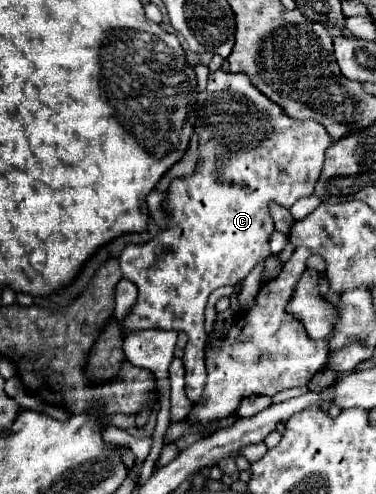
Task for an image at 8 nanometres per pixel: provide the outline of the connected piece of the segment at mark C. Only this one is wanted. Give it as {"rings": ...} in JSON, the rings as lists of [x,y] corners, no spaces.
{"rings":[[[221,69],[209,75],[209,85],[197,99],[195,133],[199,135],[197,169],[189,177],[173,179],[161,205],[167,215],[167,229],[161,229],[147,243],[127,245],[119,257],[123,277],[133,281],[139,289],[137,303],[123,321],[123,331],[175,329],[189,335],[183,365],[185,393],[193,403],[201,399],[207,379],[207,333],[203,329],[203,309],[207,297],[221,285],[235,285],[243,281],[261,259],[271,255],[269,235],[275,227],[267,209],[269,203],[277,201],[289,209],[297,199],[309,197],[321,173],[325,149],[331,145],[331,137],[321,123],[289,117],[281,107],[269,101],[269,97],[265,97],[243,73],[229,73]]]}

